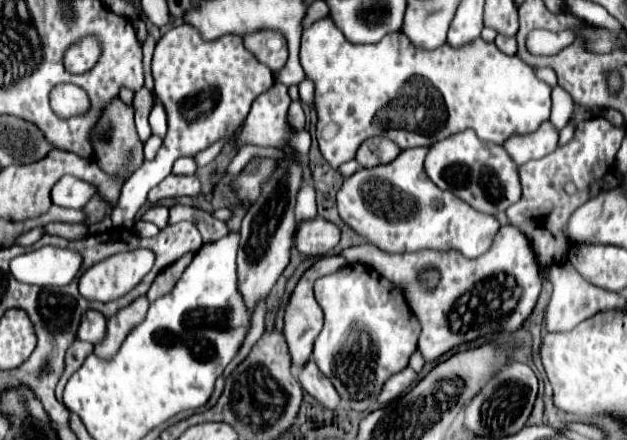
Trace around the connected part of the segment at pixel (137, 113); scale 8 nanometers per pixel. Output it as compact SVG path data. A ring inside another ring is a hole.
M142 87L136 97L134 97L134 121L136 121L136 131L142 141L150 137L150 125L148 125L148 113L154 105L154 95L150 89Z

